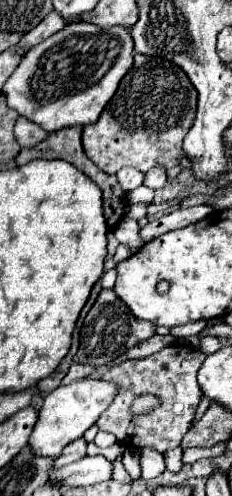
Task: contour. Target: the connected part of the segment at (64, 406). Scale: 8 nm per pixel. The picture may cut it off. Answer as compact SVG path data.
M83 378L53 390L43 400L43 406L39 408L39 414L37 414L35 428L29 438L29 448L33 450L33 454L41 454L45 458L59 458L61 450L67 444L81 438L85 430L97 422L101 412L105 412L113 402L115 394L117 394L117 386L113 386L113 382L105 382L97 378Z

